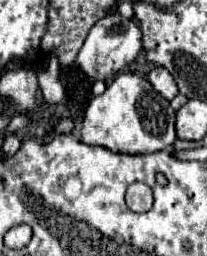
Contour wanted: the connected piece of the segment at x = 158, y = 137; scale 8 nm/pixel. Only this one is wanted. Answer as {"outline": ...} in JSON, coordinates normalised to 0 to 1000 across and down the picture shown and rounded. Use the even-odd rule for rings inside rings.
{"outline":[[[575,285],[546,324],[459,379],[401,465],[401,504],[391,504],[391,551],[420,566],[498,566],[536,590],[565,598],[749,598],[778,590],[855,543],[845,527],[845,434],[816,410],[816,395],[768,371],[739,332],[662,293],[662,285]]]}

